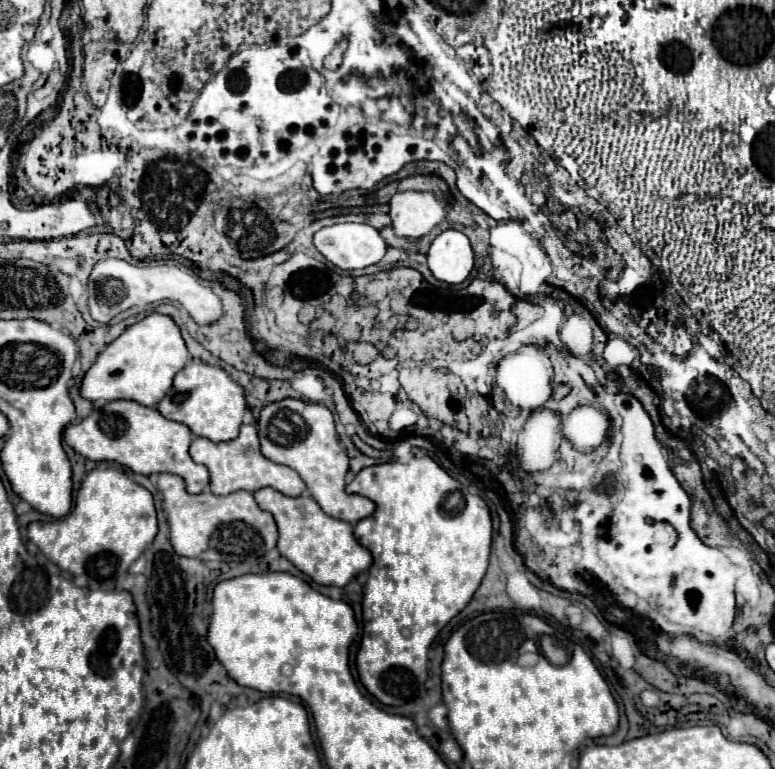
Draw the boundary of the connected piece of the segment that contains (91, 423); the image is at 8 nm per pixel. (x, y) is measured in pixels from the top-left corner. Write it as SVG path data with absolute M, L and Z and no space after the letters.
M118 399L94 409L78 425L70 425L64 431L64 441L90 461L116 461L140 475L178 475L184 479L188 493L202 493L208 487L208 469L196 465L188 455L192 431L182 423L162 417L154 407L144 407L136 401Z

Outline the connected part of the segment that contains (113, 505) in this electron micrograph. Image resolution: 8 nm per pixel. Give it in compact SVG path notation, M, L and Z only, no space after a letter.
M94 469L86 475L76 493L74 509L66 517L28 525L28 539L40 553L72 577L86 575L94 583L106 583L126 575L128 567L152 543L156 533L158 525L152 495L124 473L112 469Z

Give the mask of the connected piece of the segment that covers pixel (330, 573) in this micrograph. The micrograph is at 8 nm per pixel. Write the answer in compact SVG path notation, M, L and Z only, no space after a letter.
M264 487L254 493L254 499L260 509L274 515L280 533L278 537L280 555L286 557L296 569L306 573L314 583L344 587L360 571L366 571L370 567L370 551L358 545L358 541L352 535L352 525L328 517L308 493L288 497L270 487Z

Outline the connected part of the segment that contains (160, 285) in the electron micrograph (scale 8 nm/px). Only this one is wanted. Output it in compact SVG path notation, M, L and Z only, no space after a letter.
M102 259L94 265L88 277L88 309L94 321L108 323L120 311L126 311L136 305L150 305L160 301L178 301L190 317L198 323L212 323L222 315L222 305L218 297L204 285L200 285L192 275L178 267L156 265L156 267L134 267L122 259Z

